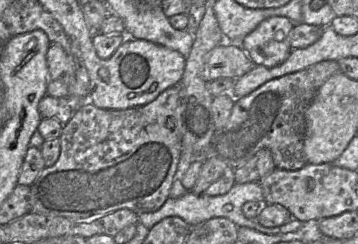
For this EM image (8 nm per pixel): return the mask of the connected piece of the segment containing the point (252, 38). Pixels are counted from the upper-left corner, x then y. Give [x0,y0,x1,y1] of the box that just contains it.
[243,16,294,68]

